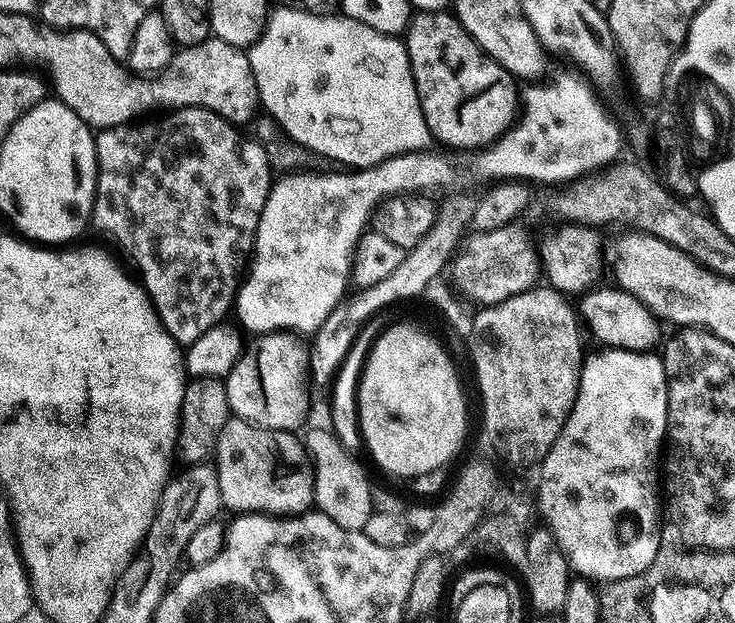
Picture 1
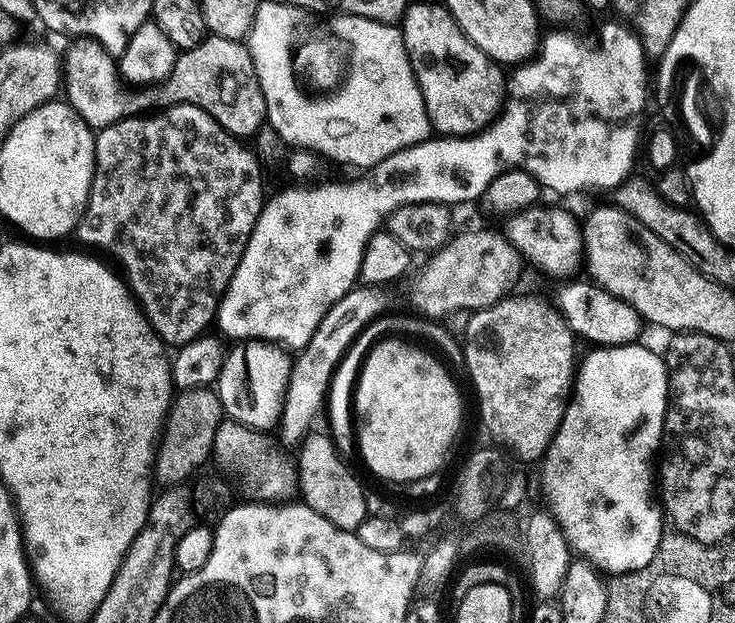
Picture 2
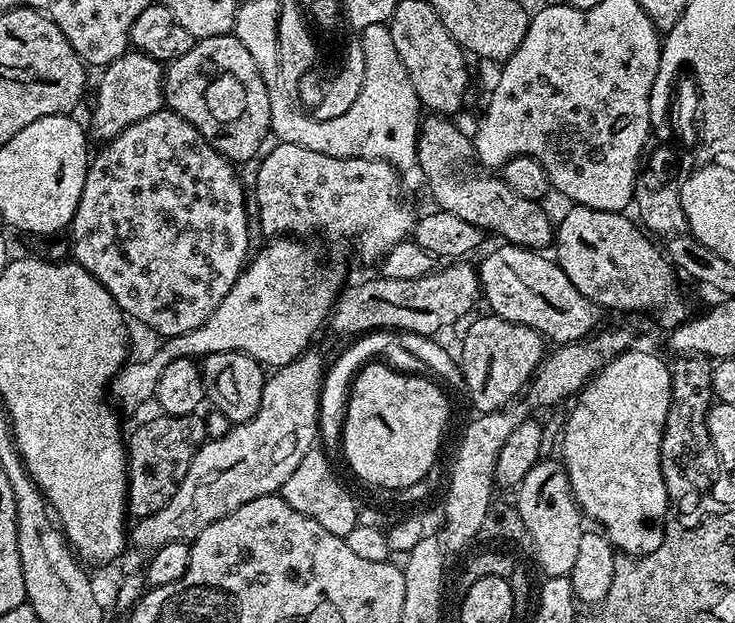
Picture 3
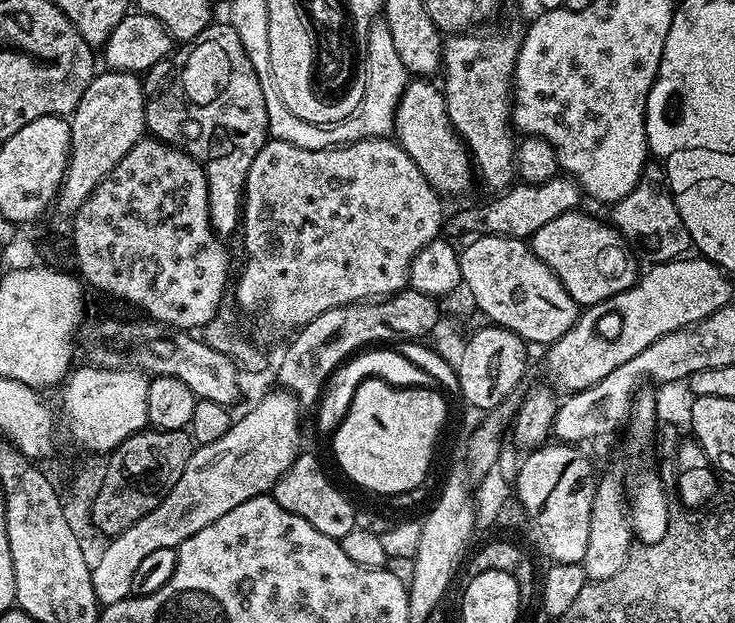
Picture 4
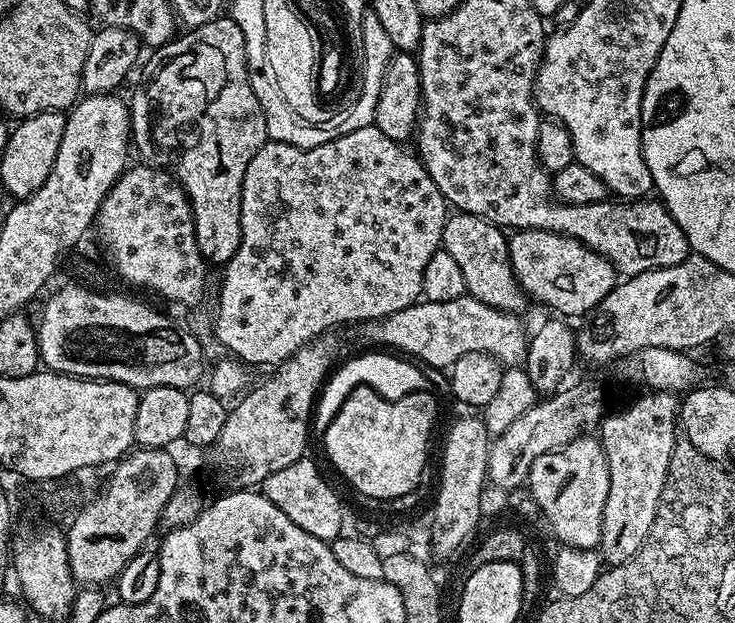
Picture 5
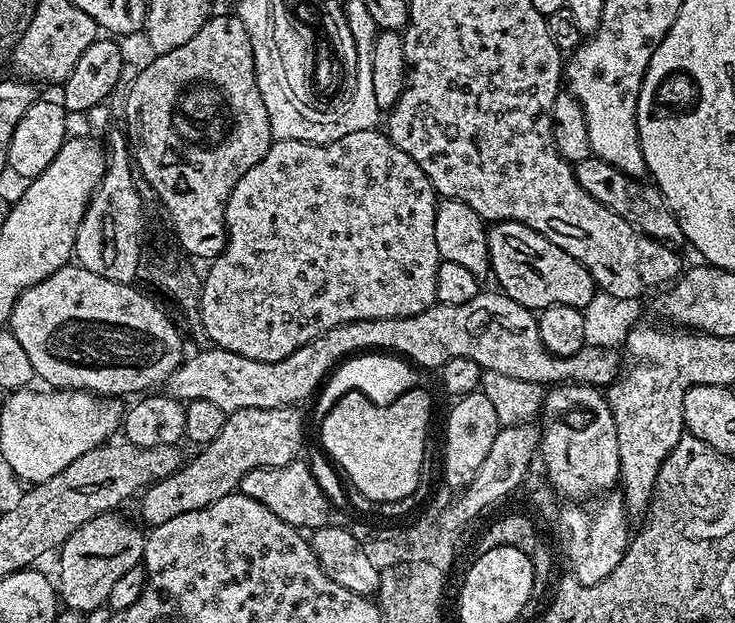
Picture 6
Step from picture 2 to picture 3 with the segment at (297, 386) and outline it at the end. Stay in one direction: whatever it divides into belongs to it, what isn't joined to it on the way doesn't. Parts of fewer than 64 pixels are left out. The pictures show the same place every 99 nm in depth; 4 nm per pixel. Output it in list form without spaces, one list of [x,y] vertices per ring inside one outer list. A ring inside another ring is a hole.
[[[305,350],[294,362],[275,369],[265,379],[260,409],[254,418],[237,423],[229,427],[225,436],[209,439],[197,450],[196,457],[190,464],[186,476],[175,490],[166,506],[154,513],[135,521],[136,525],[130,528],[130,547],[123,553],[122,561],[128,570],[136,570],[140,563],[143,565],[146,554],[157,552],[162,546],[170,542],[191,542],[195,540],[206,526],[218,522],[218,518],[226,518],[238,506],[246,506],[254,498],[262,498],[279,493],[280,487],[294,474],[298,462],[306,458],[306,454],[317,443],[319,426],[319,400],[321,384],[324,381],[326,361],[313,350]]]

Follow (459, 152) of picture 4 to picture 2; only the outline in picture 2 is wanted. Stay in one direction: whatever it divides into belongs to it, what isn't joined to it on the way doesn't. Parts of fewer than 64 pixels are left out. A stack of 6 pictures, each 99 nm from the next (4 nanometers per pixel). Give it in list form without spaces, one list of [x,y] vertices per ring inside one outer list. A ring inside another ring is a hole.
[[[539,204],[527,208],[524,212],[513,212],[502,225],[502,231],[511,244],[519,250],[525,261],[530,260],[552,276],[571,277],[571,274],[583,261],[583,229],[577,220],[566,210],[558,206]]]

